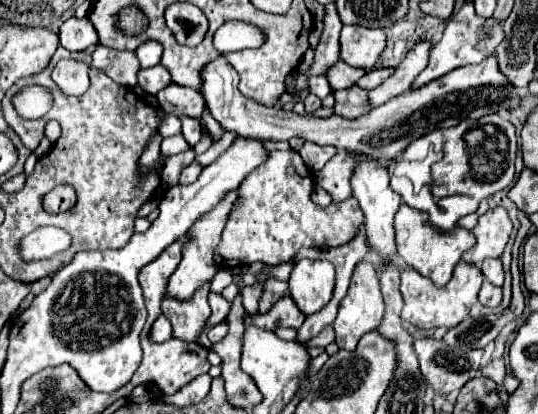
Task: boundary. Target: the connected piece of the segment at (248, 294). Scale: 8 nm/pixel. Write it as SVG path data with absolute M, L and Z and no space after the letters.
M255 283L251 287L241 289L241 299L247 315L257 315L257 301L261 297L261 283Z

